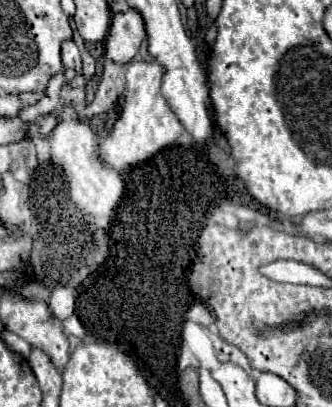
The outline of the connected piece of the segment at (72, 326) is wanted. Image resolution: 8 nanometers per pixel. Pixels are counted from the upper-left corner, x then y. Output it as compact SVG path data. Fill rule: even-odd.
M74 314L71 317L62 320L65 334L70 336L81 336L87 334L87 331L79 318Z

